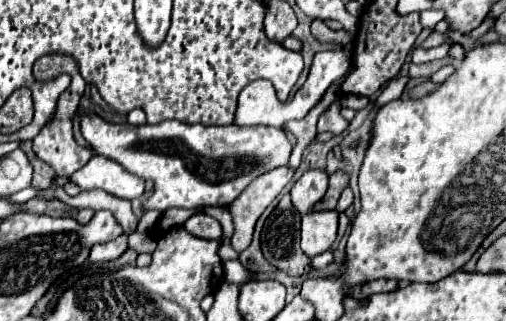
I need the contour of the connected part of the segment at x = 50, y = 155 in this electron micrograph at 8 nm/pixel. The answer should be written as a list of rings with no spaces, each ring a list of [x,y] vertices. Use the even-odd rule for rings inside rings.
[[[72,59],[64,61],[64,69],[68,69],[70,77],[72,77],[72,83],[70,87],[60,95],[58,99],[58,109],[56,109],[56,115],[54,119],[34,137],[34,151],[38,153],[38,157],[46,163],[52,165],[54,171],[58,171],[58,175],[70,175],[74,173],[76,169],[80,169],[92,155],[94,151],[92,149],[86,149],[86,147],[80,147],[74,137],[72,137],[72,117],[76,115],[78,107],[80,107],[80,99],[84,95],[84,89],[86,89],[86,83],[84,79],[80,79],[80,73],[78,73],[78,67],[74,65]]]

